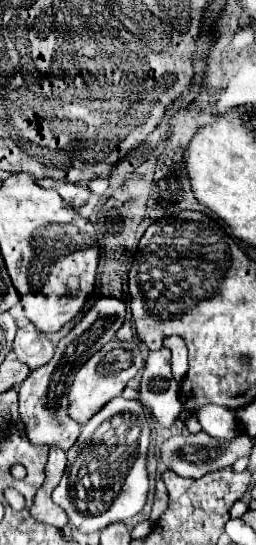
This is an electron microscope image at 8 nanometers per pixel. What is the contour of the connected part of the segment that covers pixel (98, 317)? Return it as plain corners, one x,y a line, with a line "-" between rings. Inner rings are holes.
113,296
97,298
93,306
83,314
83,318
75,324
75,328
65,338
59,340
55,356
45,366
33,370
31,376
19,386
19,408
25,422
27,438
33,444
59,446
61,450
69,450
75,444
81,432
81,424
75,424
75,420
67,416
67,392
73,384
77,366
85,364
95,352
99,352
103,344
107,344
115,336
115,332
123,326
125,310
127,306
119,298

